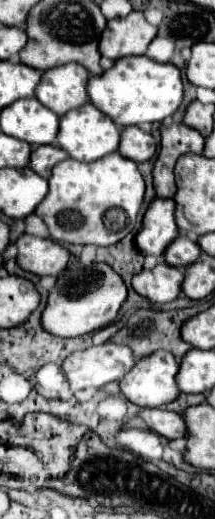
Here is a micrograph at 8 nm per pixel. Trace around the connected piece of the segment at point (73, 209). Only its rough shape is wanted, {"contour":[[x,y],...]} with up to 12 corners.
{"contour":[[61,160],[35,208],[61,244],[111,246],[143,204],[137,164]]}

